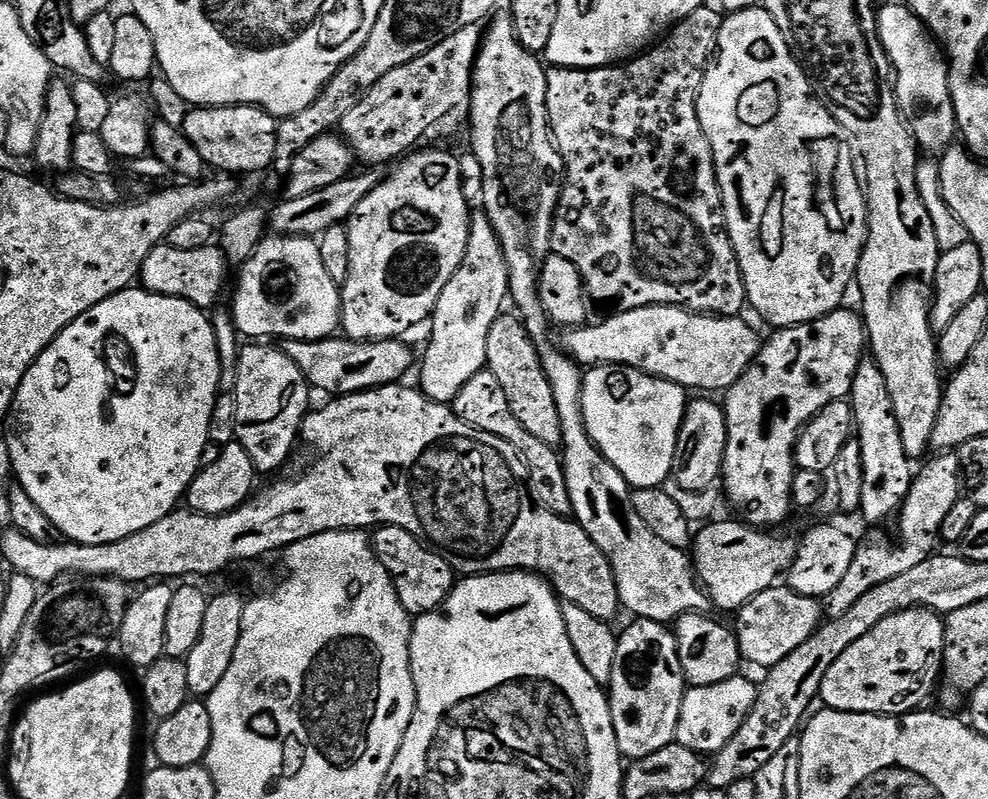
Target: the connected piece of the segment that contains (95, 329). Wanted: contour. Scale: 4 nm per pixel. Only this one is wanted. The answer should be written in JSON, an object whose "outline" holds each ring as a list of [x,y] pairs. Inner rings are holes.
{"outline":[[[140,286],[126,288],[123,292],[98,302],[98,306],[86,310],[86,314],[74,318],[74,322],[59,332],[52,345],[28,367],[28,373],[16,391],[16,401],[12,403],[10,419],[6,424],[11,475],[15,483],[23,486],[26,494],[30,494],[31,500],[40,507],[42,514],[54,522],[61,537],[67,538],[71,543],[102,546],[102,542],[118,542],[122,538],[130,538],[130,534],[138,534],[138,530],[146,530],[146,526],[154,526],[154,522],[177,511],[179,504],[176,503],[185,499],[187,490],[205,459],[204,447],[209,447],[210,444],[210,418],[214,414],[216,393],[219,391],[220,359],[209,313],[177,296],[145,292]]]}

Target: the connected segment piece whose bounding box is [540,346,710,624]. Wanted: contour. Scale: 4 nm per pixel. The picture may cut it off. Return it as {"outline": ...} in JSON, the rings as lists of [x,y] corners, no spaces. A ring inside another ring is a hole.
{"outline":[[[541,347],[540,361],[546,378],[550,380],[550,390],[554,390],[554,402],[558,405],[558,418],[562,426],[560,444],[566,474],[566,490],[570,490],[572,516],[576,523],[582,526],[582,530],[590,534],[594,546],[598,546],[598,550],[606,554],[614,570],[622,608],[632,611],[641,620],[657,620],[660,624],[675,622],[685,612],[707,613],[710,608],[708,593],[698,583],[696,569],[689,553],[685,549],[670,546],[670,542],[662,542],[662,538],[658,538],[658,534],[654,534],[654,530],[650,530],[650,526],[646,526],[646,522],[638,518],[638,510],[634,510],[632,501],[633,489],[626,482],[626,478],[622,478],[620,471],[601,454],[600,447],[590,438],[580,402],[580,395],[584,389],[581,365],[559,347],[556,348]]]}

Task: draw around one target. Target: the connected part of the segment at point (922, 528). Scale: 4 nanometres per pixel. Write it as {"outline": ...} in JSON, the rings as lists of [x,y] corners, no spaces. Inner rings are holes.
{"outline":[[[941,451],[932,457],[933,460],[921,472],[919,469],[913,475],[910,494],[906,494],[895,521],[896,532],[900,535],[896,544],[879,544],[872,540],[869,544],[861,543],[857,547],[854,562],[850,562],[850,570],[846,570],[842,582],[838,582],[838,586],[834,586],[834,590],[830,590],[826,598],[829,617],[846,614],[846,610],[850,610],[850,606],[854,606],[854,602],[858,602],[862,594],[874,590],[874,586],[882,586],[882,582],[890,582],[890,578],[898,578],[898,574],[906,574],[906,570],[914,570],[914,566],[926,562],[937,551],[942,518],[946,518],[946,514],[950,514],[950,506],[954,506],[954,502],[962,498],[962,469],[960,457],[955,451]]]}

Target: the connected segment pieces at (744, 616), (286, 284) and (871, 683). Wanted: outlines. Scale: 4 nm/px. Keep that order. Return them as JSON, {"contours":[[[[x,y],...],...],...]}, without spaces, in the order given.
{"contours":[[[[773,586],[747,600],[735,613],[734,620],[741,657],[747,663],[749,660],[757,664],[760,670],[767,670],[782,662],[786,654],[798,650],[806,638],[814,635],[822,623],[822,604],[815,596],[803,596],[787,586]]],[[[269,235],[260,241],[260,245],[254,250],[254,254],[239,269],[240,281],[236,284],[236,293],[232,296],[232,321],[236,323],[236,331],[244,338],[272,338],[268,336],[280,336],[284,340],[326,340],[337,335],[342,324],[340,315],[340,298],[342,295],[341,285],[338,285],[330,278],[329,271],[326,270],[325,263],[322,262],[322,255],[319,254],[319,243],[315,239],[307,236],[277,236]]],[[[908,608],[905,612],[890,614],[874,630],[870,630],[858,642],[854,642],[826,670],[826,678],[822,678],[820,696],[827,707],[835,712],[861,712],[875,716],[903,716],[905,712],[915,712],[928,695],[933,695],[942,675],[944,663],[944,620],[928,608]]]]}

